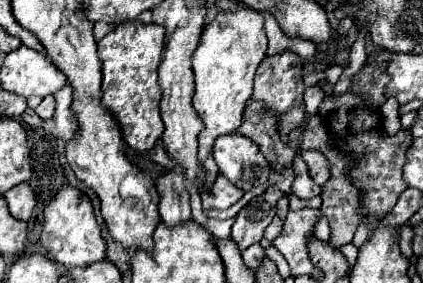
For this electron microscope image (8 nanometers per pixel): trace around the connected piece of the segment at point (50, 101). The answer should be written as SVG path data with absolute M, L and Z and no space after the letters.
M47 95L47 97L35 107L35 113L37 113L43 121L51 119L51 117L53 117L53 111L55 111L55 99L53 99L51 95Z

